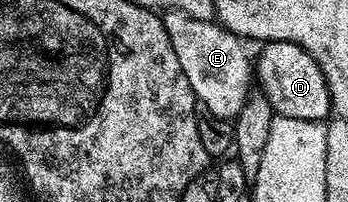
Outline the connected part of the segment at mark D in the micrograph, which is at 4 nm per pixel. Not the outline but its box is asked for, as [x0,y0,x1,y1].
[254,41,332,122]

